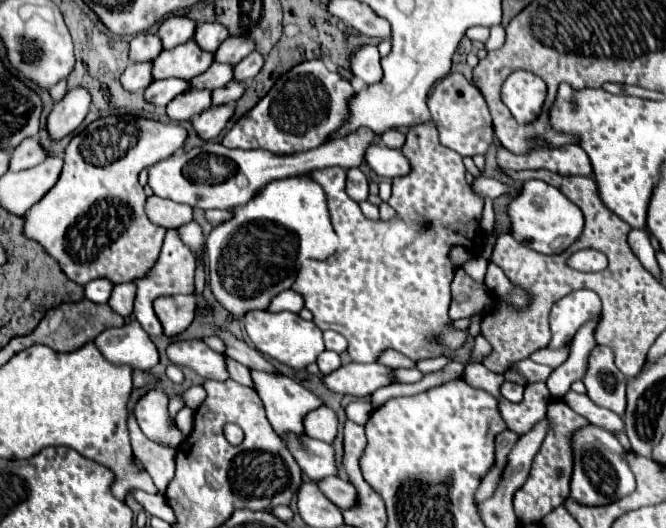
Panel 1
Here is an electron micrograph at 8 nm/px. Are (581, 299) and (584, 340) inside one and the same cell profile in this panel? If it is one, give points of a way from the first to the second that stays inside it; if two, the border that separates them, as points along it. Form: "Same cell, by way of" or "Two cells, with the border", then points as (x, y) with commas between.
Two cells, with the border (570, 347), (580, 328), (599, 317)

